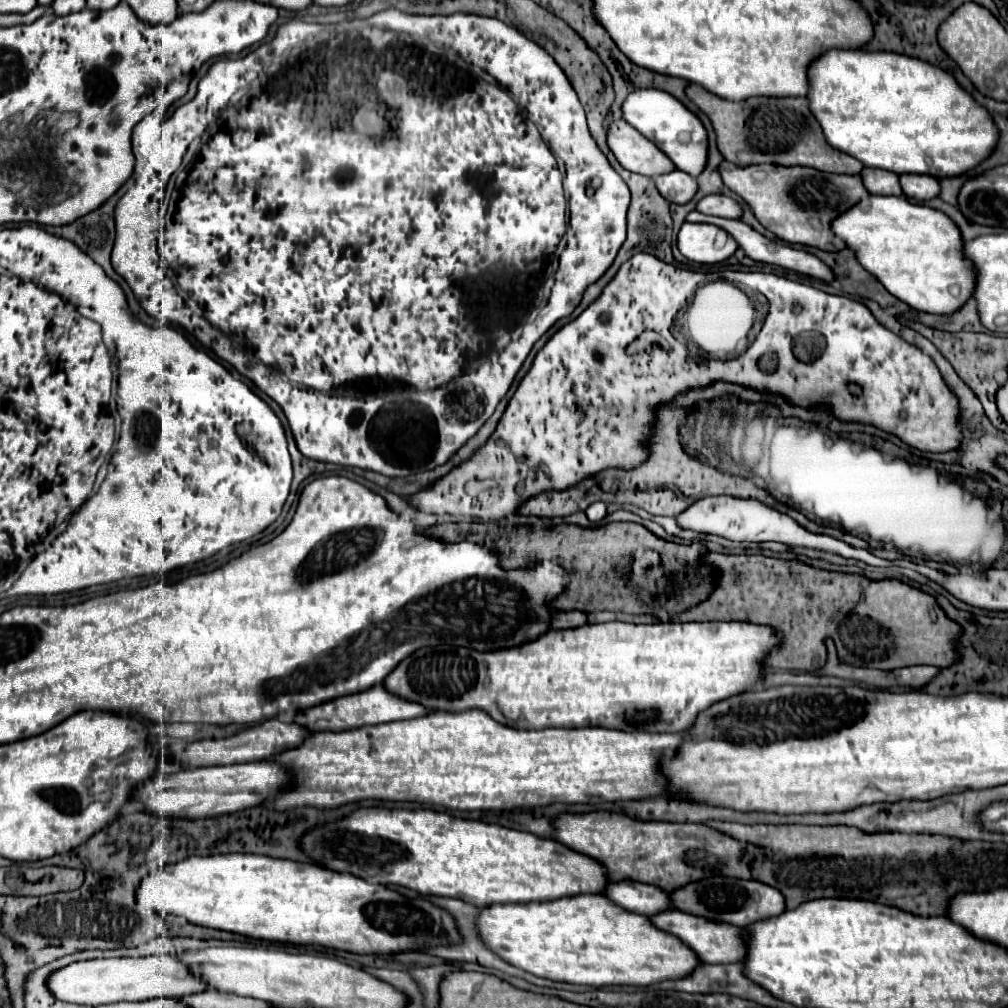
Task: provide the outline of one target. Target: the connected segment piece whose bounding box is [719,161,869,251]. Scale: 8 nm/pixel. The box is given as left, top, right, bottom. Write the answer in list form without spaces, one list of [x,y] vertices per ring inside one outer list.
[[[723,161],[719,171],[729,189],[735,191],[751,207],[753,215],[765,229],[787,243],[801,243],[823,251],[845,249],[845,243],[833,237],[829,223],[869,195],[859,175],[835,175],[815,171],[811,167],[749,165],[739,169]]]

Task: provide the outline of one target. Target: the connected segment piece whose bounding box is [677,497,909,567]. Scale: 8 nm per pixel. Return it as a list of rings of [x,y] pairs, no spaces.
[[[705,497],[705,499],[693,503],[687,511],[683,511],[677,517],[677,523],[681,527],[685,527],[685,529],[693,529],[697,533],[713,533],[713,535],[719,535],[719,537],[725,537],[725,539],[731,539],[731,541],[757,543],[775,541],[783,543],[787,547],[809,547],[809,549],[837,553],[841,557],[857,559],[857,561],[863,561],[867,565],[877,565],[877,567],[889,567],[889,565],[905,565],[905,567],[909,567],[909,563],[905,563],[905,561],[879,559],[875,555],[871,555],[869,551],[851,547],[845,541],[839,541],[835,537],[809,533],[797,521],[793,521],[789,515],[783,515],[783,513],[771,509],[771,507],[763,505],[761,501],[747,501],[747,499],[735,499],[735,497]]]

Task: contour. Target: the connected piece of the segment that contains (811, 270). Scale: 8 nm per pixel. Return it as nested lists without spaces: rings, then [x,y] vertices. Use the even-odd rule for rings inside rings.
[[[691,211],[687,217],[687,221],[691,223],[711,223],[711,225],[717,225],[721,229],[725,229],[731,237],[737,239],[737,245],[745,251],[745,255],[753,261],[759,261],[759,263],[769,263],[769,265],[779,265],[779,267],[785,267],[785,269],[791,269],[791,271],[797,271],[797,273],[803,273],[803,275],[809,275],[809,277],[815,277],[815,279],[823,279],[823,281],[833,281],[833,273],[831,269],[819,261],[815,255],[811,253],[805,253],[805,251],[799,251],[799,249],[793,249],[793,247],[787,247],[787,245],[779,245],[767,237],[763,237],[761,233],[753,231],[749,225],[745,225],[743,221],[739,219],[723,219],[723,217],[711,217],[711,215],[703,215],[699,211]]]

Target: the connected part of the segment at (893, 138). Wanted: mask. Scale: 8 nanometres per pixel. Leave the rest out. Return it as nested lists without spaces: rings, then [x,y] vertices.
[[[829,49],[807,67],[809,107],[823,127],[831,147],[859,159],[865,167],[887,169],[893,173],[927,173],[951,177],[979,165],[997,143],[997,127],[989,113],[979,107],[969,93],[943,69],[891,51]]]

